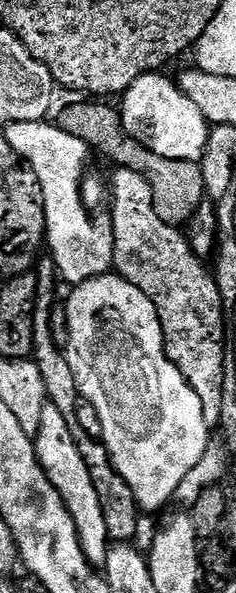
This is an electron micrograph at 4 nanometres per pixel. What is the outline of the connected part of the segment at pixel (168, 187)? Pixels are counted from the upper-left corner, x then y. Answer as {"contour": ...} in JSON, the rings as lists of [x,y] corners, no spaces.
{"contour":[[[82,101],[86,103],[70,103],[56,118],[56,126],[64,129],[64,133],[72,133],[72,137],[80,137],[89,145],[91,152],[111,159],[118,167],[127,167],[140,173],[152,185],[152,205],[156,217],[168,225],[181,228],[200,209],[207,198],[206,182],[202,176],[202,168],[192,161],[176,161],[172,157],[160,157],[151,147],[145,147],[136,137],[129,135],[122,124],[122,117],[117,106],[109,107],[106,101]]]}

